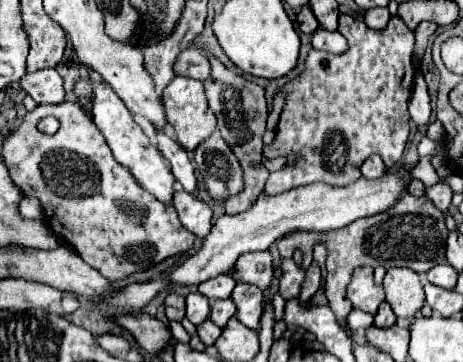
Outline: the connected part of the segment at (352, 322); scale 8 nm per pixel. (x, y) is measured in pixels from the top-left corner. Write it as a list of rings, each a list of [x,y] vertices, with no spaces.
[[[353,309],[353,311],[347,315],[347,319],[345,319],[345,323],[347,323],[347,327],[349,327],[351,331],[357,331],[359,327],[367,329],[367,327],[371,325],[371,321],[373,321],[373,317],[371,317],[369,313],[359,311],[359,309]]]

